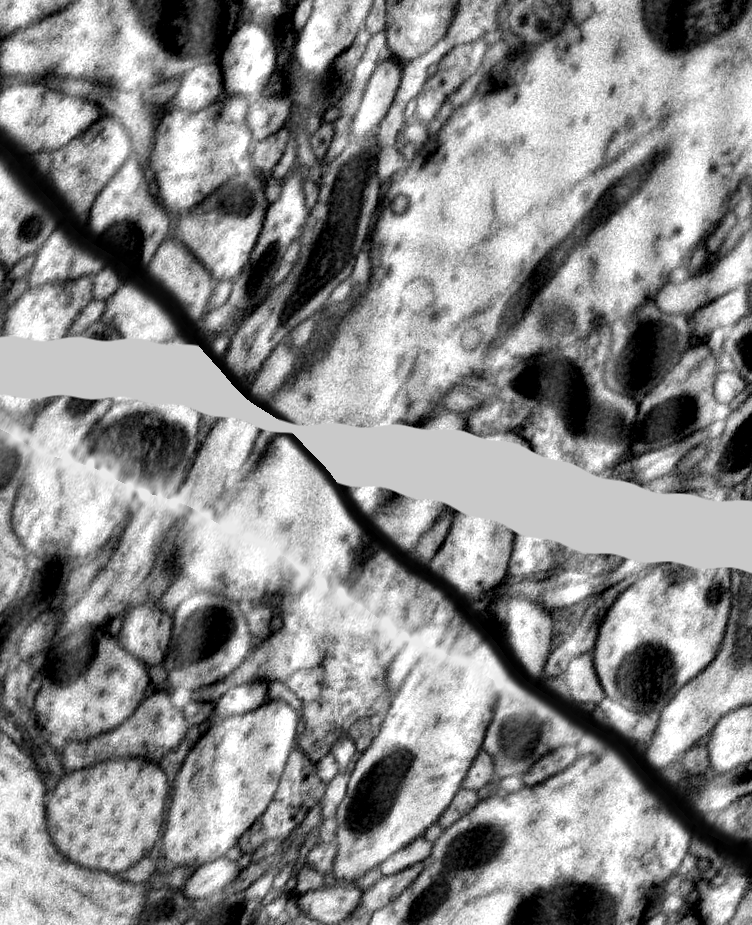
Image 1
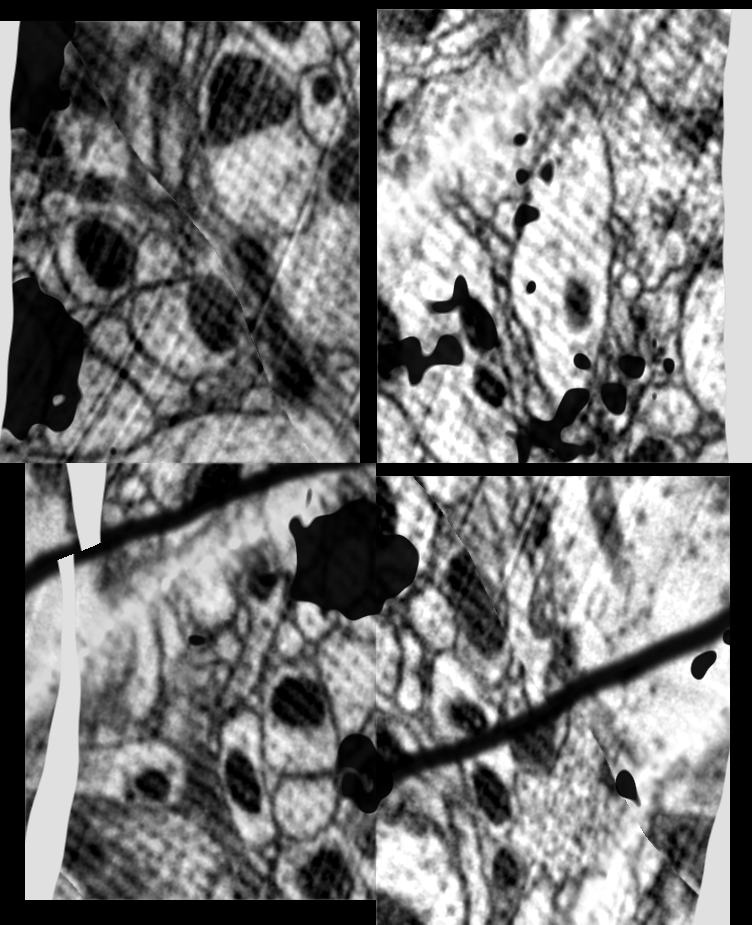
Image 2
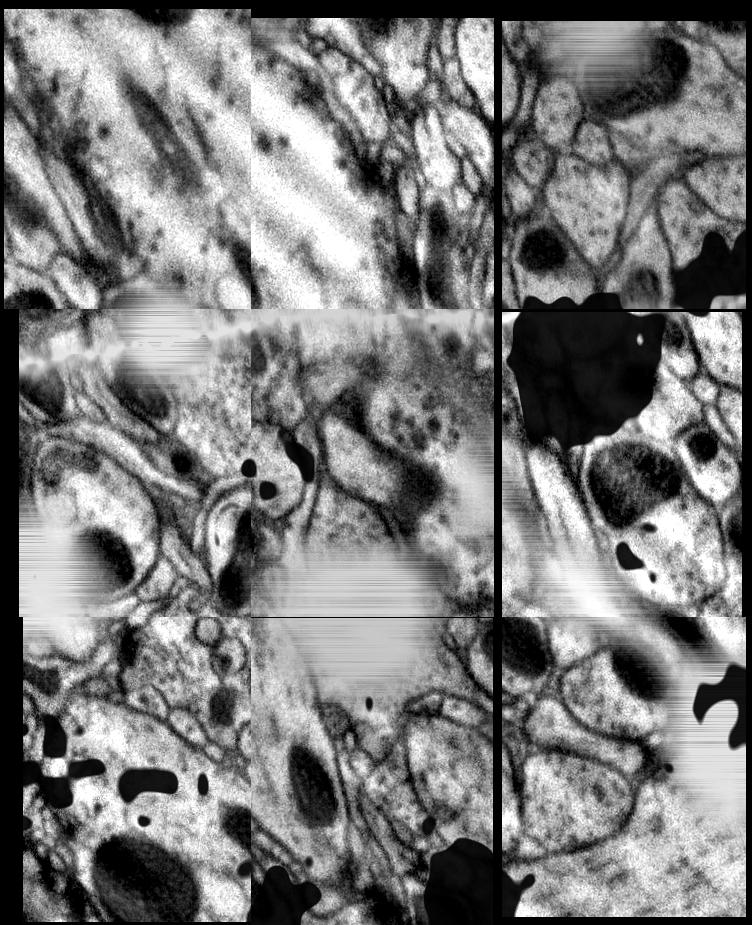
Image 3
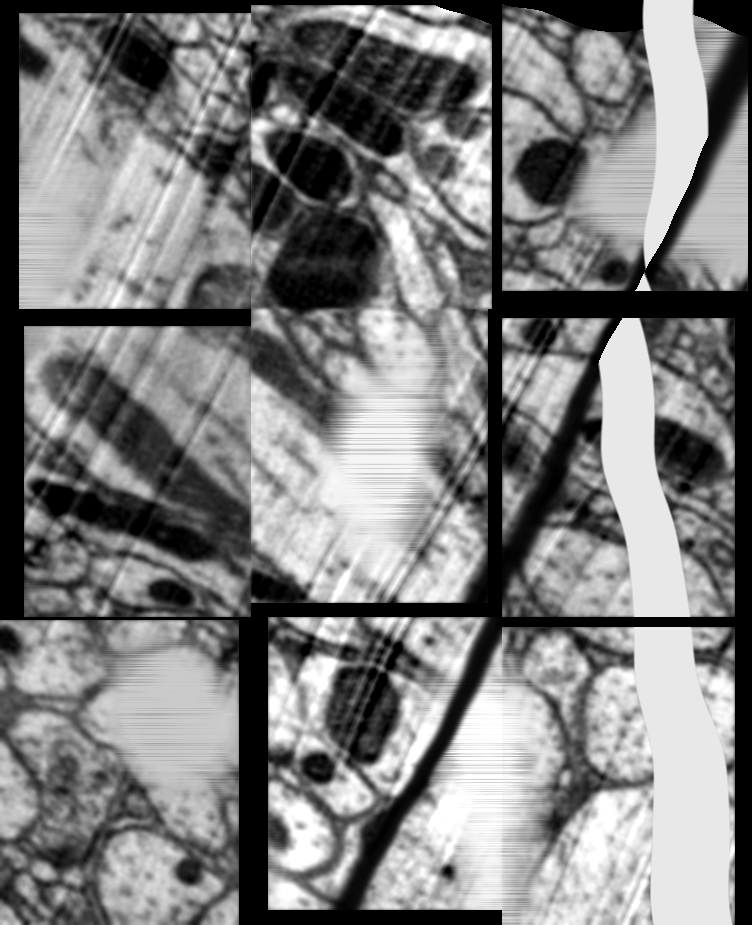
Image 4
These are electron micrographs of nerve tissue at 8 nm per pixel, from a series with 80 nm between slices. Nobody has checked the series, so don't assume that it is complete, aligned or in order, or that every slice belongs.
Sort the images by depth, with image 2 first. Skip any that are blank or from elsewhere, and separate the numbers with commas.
2, 3, 1, 4

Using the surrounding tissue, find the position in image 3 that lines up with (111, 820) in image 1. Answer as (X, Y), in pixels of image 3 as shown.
(570, 811)

